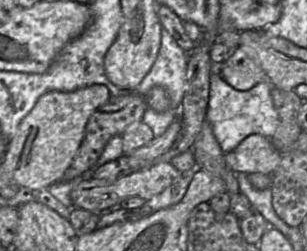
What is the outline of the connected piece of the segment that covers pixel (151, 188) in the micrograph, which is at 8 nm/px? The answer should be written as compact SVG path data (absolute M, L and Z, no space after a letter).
M160 162L151 167L123 176L110 186L120 199L141 197L146 200L160 194L182 175L170 163Z

